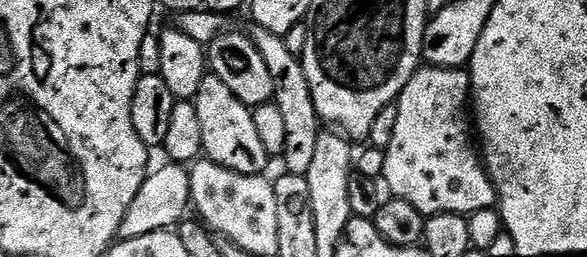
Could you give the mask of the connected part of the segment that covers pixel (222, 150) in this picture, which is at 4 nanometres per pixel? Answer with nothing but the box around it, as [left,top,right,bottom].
[194,73,270,175]

